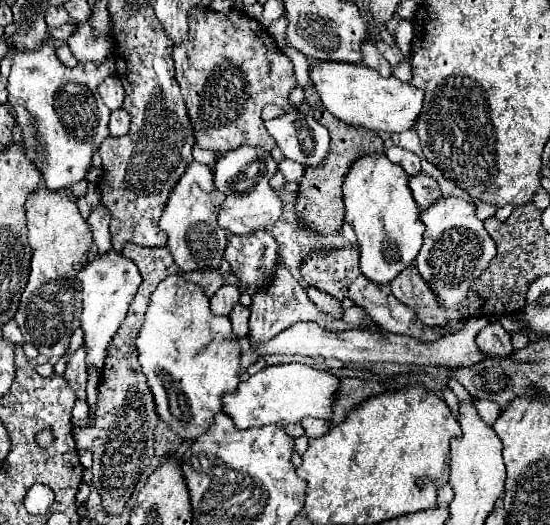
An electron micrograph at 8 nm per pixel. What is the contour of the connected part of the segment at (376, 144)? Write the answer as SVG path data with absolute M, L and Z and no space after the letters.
M313 87L305 89L305 101L309 103L309 107L315 113L315 119L329 129L331 133L331 147L327 157L317 165L317 167L309 167L305 169L305 175L299 181L299 191L297 191L297 201L295 201L295 209L299 215L299 225L307 227L313 233L319 235L337 235L343 227L343 183L345 183L345 175L349 173L351 165L369 153L383 153L385 145L383 139L379 137L379 133L375 131L367 131L367 129L353 129L351 125L345 125L343 121L339 121L337 117L329 115L327 109L321 105L321 99L317 97L317 91Z

